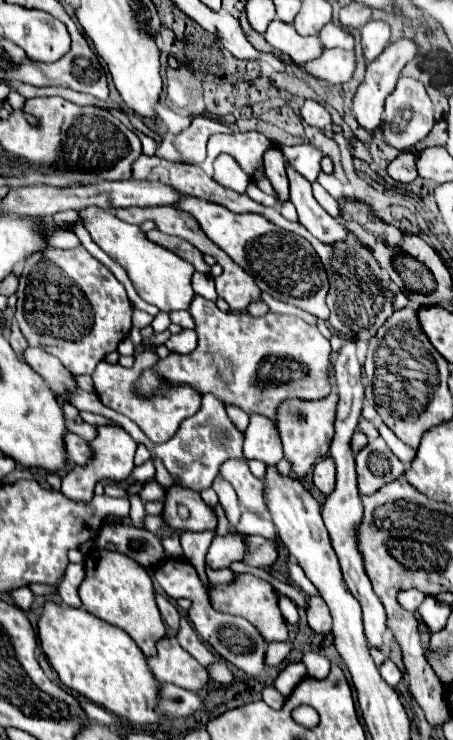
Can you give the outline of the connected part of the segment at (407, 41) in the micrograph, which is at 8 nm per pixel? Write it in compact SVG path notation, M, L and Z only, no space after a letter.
M399 38L397 42L389 44L383 54L373 60L369 66L367 66L367 74L365 74L365 82L359 86L355 98L353 98L353 114L359 122L361 128L365 128L367 132L375 132L379 126L381 126L381 114L383 114L383 102L385 102L385 96L389 92L393 92L395 88L395 82L399 78L399 72L401 68L411 62L415 56L419 54L419 44L411 38Z

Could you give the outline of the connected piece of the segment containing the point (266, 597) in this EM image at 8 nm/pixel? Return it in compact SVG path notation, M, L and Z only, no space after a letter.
M237 574L235 582L229 584L229 586L213 586L211 584L211 604L213 604L213 608L217 612L223 612L223 614L245 618L247 622L251 622L259 630L259 634L263 636L263 640L267 644L289 640L289 628L287 628L287 622L285 622L285 618L279 610L277 598L279 596L277 596L275 588L267 580L257 578L253 574Z

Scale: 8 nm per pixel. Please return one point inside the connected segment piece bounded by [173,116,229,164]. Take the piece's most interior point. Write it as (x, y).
(191, 143)

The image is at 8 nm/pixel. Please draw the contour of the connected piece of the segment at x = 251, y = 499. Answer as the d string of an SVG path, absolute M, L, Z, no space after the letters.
M227 460L221 464L219 476L227 482L231 482L239 502L249 512L257 516L265 516L267 511L264 498L264 486L258 478L250 472L247 463L243 460Z

